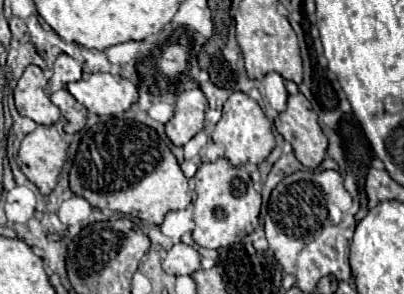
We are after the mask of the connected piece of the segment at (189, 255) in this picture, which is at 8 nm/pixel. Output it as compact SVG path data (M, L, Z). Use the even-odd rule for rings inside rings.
M177 242L167 252L167 258L161 262L161 266L163 266L163 270L167 274L175 274L175 276L179 276L179 274L193 274L195 270L201 268L199 260L201 260L201 256L199 256L199 252L195 248L187 246L183 242Z

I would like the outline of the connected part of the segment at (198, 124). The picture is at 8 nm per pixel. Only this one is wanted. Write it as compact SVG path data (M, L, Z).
M199 88L185 90L177 96L175 116L165 124L165 134L175 146L187 144L201 128L205 120L207 98Z

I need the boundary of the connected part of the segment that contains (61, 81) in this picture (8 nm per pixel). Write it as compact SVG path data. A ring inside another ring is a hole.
M59 54L55 60L55 66L53 66L53 76L49 80L47 90L49 92L61 90L69 82L75 82L75 80L81 80L81 64L67 54Z

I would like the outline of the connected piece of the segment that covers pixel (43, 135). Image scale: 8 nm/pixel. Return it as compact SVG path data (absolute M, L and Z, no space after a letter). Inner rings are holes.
M63 121L51 126L38 125L21 142L21 170L41 194L49 194L55 188L59 172L68 159L74 136L64 131L64 125Z

